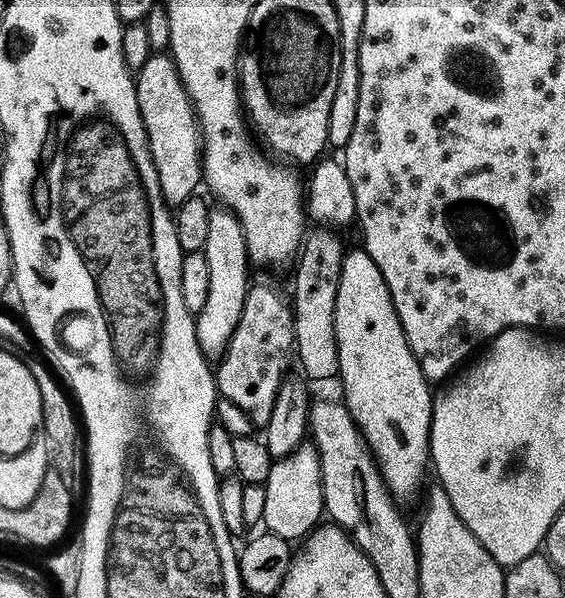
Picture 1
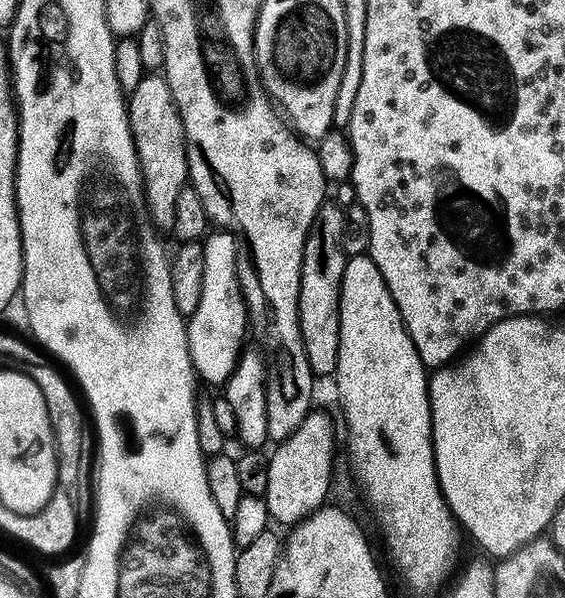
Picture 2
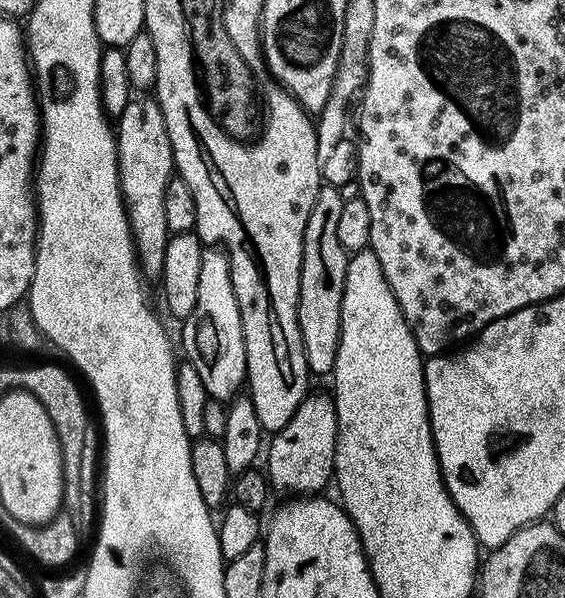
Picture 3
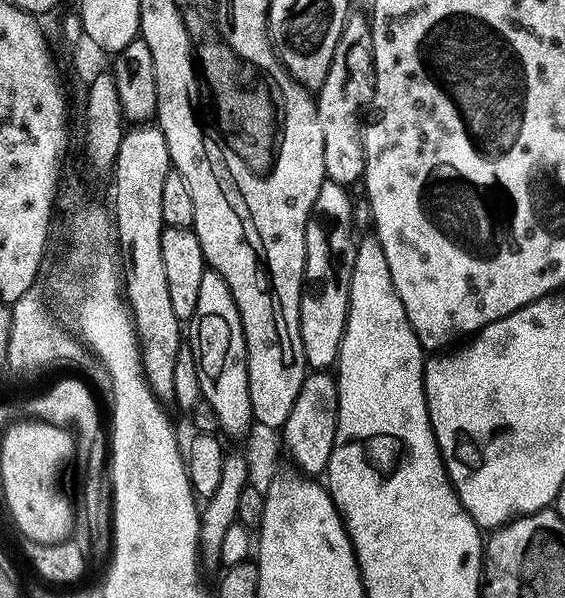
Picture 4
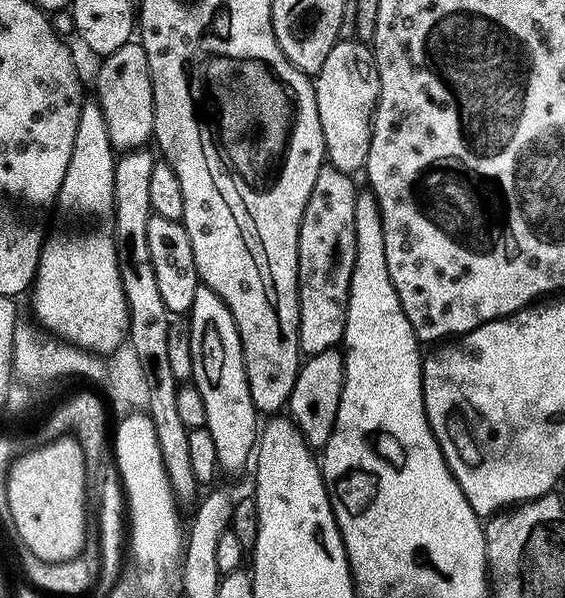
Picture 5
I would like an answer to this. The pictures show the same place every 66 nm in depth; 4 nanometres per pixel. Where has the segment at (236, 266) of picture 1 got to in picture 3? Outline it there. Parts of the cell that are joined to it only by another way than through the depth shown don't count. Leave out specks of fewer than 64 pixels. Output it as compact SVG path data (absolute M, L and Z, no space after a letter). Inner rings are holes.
M219 246L205 247L194 314L183 320L182 328L187 363L194 370L198 370L202 386L206 386L209 397L221 402L231 401L245 387L248 367L246 342L242 338L242 318L238 310L238 298L234 298L228 253Z

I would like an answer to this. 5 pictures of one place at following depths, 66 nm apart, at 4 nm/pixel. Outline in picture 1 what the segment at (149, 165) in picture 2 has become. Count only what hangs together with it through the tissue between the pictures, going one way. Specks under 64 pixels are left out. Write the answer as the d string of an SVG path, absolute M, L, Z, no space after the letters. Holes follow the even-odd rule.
M153 54L146 66L135 73L134 79L138 110L146 126L146 138L154 158L154 170L158 170L164 201L170 206L178 206L197 195L196 187L202 184L202 137L192 99L182 86L182 78L171 55Z

